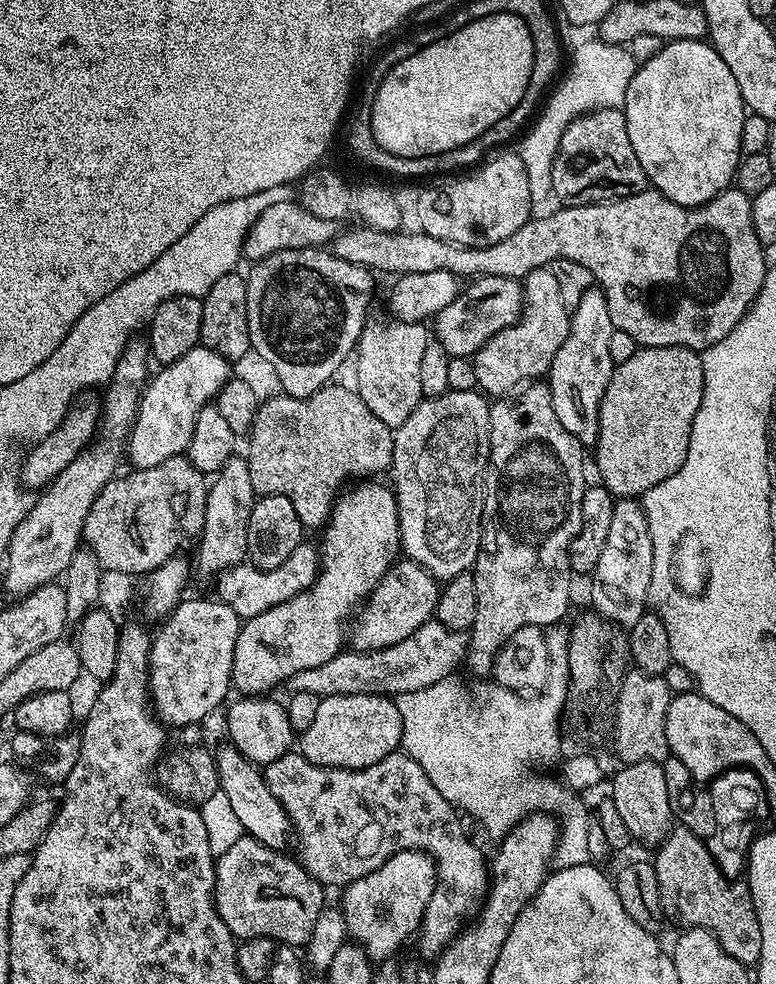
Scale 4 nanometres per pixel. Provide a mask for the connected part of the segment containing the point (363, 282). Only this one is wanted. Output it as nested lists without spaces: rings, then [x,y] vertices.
[[[319,247],[303,248],[302,250],[282,250],[278,254],[270,254],[270,258],[262,258],[251,265],[252,268],[246,272],[248,289],[246,290],[246,302],[248,303],[248,321],[250,322],[251,351],[257,352],[266,363],[272,367],[276,380],[281,384],[283,395],[294,398],[306,398],[314,394],[320,388],[325,387],[333,379],[332,376],[344,364],[344,359],[355,353],[359,343],[360,335],[364,332],[364,325],[369,319],[368,303],[372,300],[372,278],[373,273],[362,265],[354,265],[352,262],[343,261],[335,256],[331,250],[321,250]]]

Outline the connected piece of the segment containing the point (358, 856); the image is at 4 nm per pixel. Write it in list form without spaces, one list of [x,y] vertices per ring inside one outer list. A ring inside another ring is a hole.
[[[293,750],[263,765],[262,771],[266,786],[270,786],[270,794],[278,798],[282,810],[290,818],[294,840],[300,843],[300,867],[319,884],[353,884],[358,878],[378,870],[382,862],[399,852],[425,852],[436,863],[436,885],[430,894],[430,902],[426,902],[424,917],[418,929],[422,955],[429,958],[439,956],[465,924],[475,917],[484,897],[488,895],[489,861],[486,856],[484,860],[479,846],[464,833],[456,817],[457,809],[446,798],[442,798],[438,790],[434,790],[434,782],[426,778],[426,770],[422,770],[414,758],[397,750],[382,758],[382,762],[374,762],[374,766],[327,768],[310,762],[299,751]]]

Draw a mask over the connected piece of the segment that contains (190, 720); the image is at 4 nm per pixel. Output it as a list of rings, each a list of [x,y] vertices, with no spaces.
[[[219,598],[188,599],[181,599],[161,623],[165,624],[160,633],[157,631],[152,637],[148,659],[151,711],[161,724],[172,730],[187,724],[199,725],[200,720],[206,719],[220,703],[223,705],[229,699],[234,642],[238,642],[242,623],[240,615]]]

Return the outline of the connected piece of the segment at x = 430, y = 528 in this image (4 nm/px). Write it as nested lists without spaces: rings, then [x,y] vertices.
[[[449,390],[441,396],[421,399],[410,418],[406,418],[406,422],[394,430],[390,477],[400,515],[400,546],[407,559],[420,564],[441,582],[450,581],[458,574],[469,571],[480,552],[484,523],[484,477],[488,471],[490,454],[489,407],[489,401],[479,391]]]

